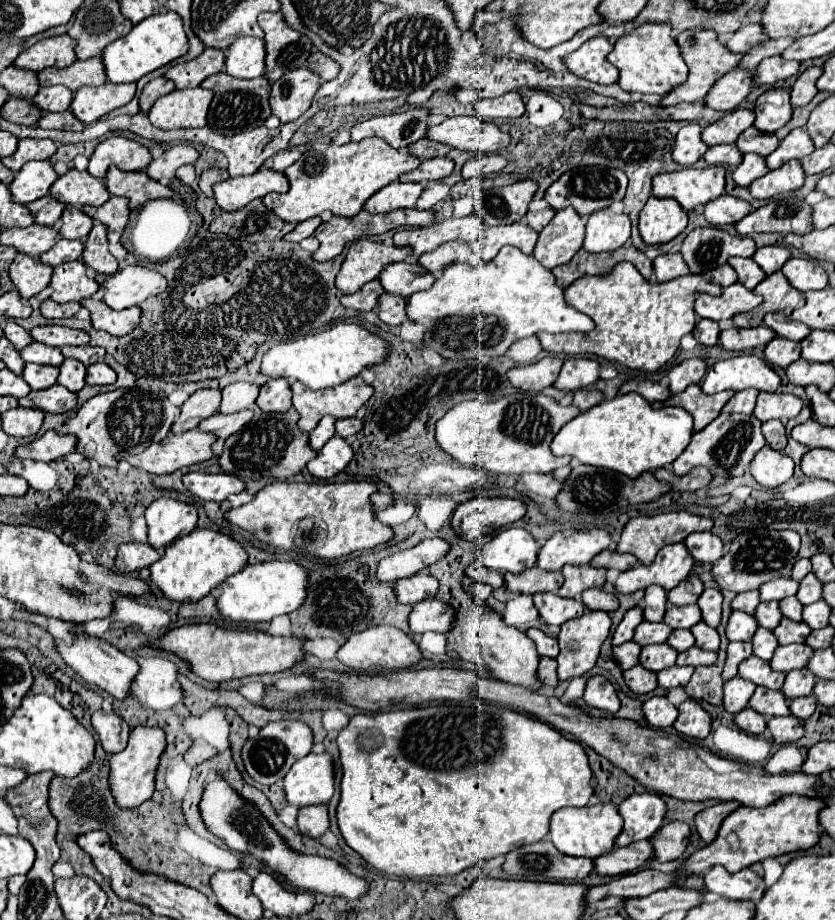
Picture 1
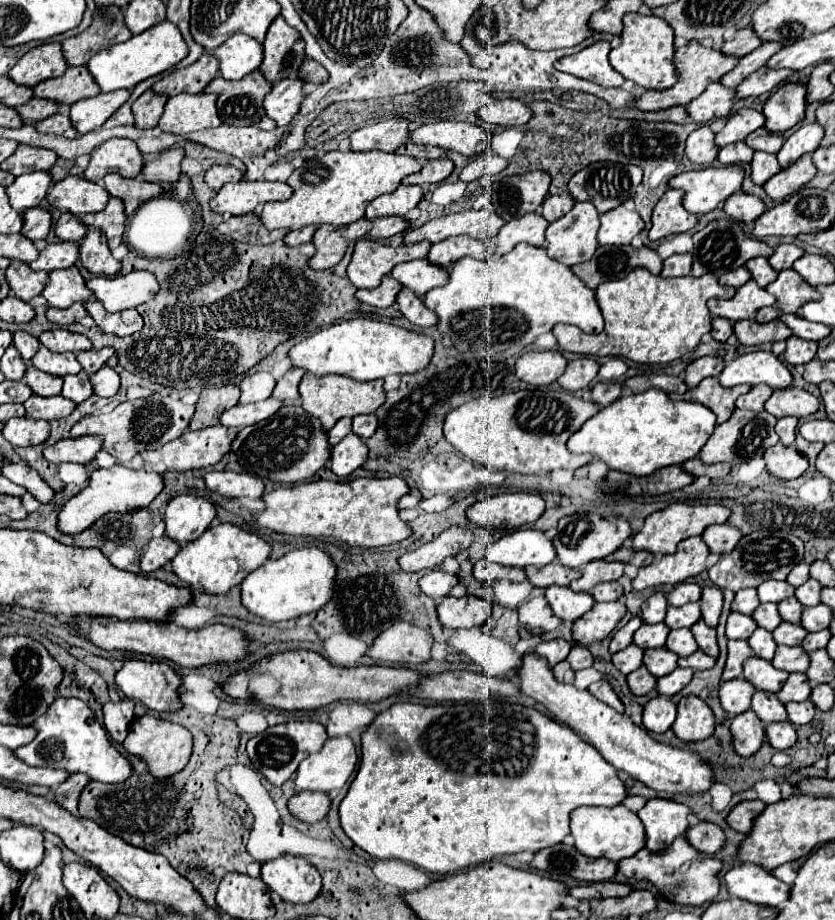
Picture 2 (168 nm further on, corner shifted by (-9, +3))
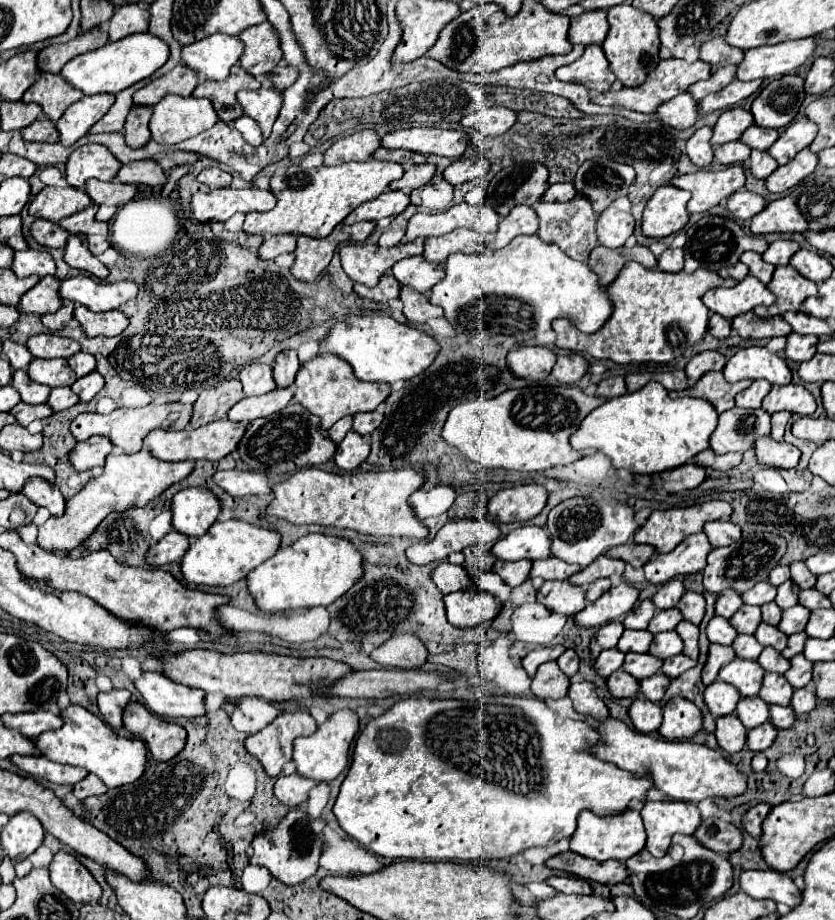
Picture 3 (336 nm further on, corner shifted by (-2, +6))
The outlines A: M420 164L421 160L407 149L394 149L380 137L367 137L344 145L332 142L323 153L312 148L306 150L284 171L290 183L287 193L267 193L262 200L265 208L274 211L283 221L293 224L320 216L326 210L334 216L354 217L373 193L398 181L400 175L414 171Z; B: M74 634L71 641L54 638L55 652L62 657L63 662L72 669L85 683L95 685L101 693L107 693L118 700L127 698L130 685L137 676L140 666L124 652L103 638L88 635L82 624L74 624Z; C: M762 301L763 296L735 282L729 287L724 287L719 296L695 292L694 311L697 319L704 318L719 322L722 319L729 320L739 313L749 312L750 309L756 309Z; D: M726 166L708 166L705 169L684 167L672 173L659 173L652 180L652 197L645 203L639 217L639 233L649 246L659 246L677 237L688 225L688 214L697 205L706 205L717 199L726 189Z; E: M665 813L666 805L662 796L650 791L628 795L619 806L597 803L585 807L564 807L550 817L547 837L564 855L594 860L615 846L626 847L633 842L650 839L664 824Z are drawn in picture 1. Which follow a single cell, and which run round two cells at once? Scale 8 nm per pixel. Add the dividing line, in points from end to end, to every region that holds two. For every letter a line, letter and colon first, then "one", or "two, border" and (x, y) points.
A: one
B: one
C: one
D: two, border (652, 196), (673, 198), (688, 213)
E: two, border (618, 806), (618, 814), (623, 824), (614, 838), (616, 845)

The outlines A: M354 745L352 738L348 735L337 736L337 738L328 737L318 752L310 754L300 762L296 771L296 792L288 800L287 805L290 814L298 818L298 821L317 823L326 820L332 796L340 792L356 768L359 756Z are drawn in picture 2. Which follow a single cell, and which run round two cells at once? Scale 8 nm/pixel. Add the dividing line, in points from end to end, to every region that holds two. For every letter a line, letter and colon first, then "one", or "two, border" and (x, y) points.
A: two, border (296, 791), (316, 789), (331, 796)

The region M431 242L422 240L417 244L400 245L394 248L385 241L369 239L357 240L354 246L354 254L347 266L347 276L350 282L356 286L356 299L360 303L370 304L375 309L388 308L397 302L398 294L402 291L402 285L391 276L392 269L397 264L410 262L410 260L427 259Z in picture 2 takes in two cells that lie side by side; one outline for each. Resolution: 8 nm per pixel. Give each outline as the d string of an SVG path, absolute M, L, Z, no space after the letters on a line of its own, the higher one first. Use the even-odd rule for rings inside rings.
M357 240L354 254L347 266L347 276L356 289L377 288L382 278L391 275L392 269L397 264L427 259L430 247L431 242L426 240L396 248L385 241Z
M386 275L377 288L357 289L355 296L360 303L370 304L375 309L386 309L397 302L401 291L402 285L393 276Z

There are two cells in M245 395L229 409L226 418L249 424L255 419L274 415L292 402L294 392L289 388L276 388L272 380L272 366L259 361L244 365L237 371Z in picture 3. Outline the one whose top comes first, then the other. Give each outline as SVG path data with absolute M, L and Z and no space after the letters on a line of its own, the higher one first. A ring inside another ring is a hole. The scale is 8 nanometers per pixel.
M259 361L242 366L236 376L242 383L245 397L264 395L276 388L275 381L272 380L272 366Z
M275 388L264 395L244 397L229 409L226 418L249 424L255 419L274 415L292 402L294 392L289 388Z

